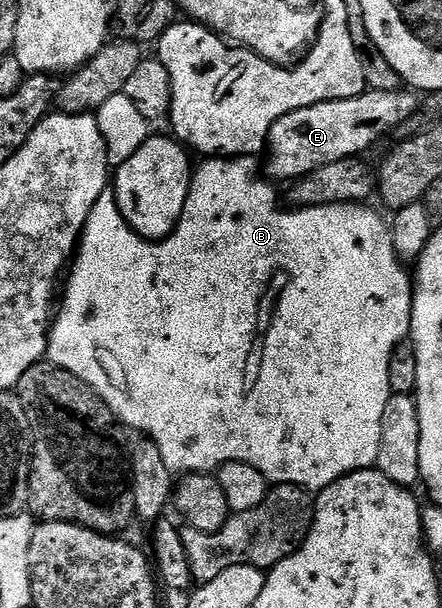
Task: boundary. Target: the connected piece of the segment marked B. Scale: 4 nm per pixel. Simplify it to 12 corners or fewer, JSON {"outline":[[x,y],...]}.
{"outline":[[207,157],[97,197],[46,358],[176,476],[379,462],[413,279]]}

